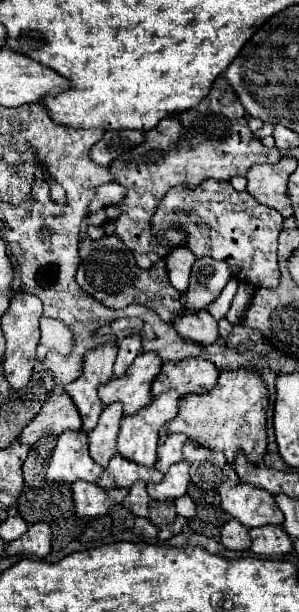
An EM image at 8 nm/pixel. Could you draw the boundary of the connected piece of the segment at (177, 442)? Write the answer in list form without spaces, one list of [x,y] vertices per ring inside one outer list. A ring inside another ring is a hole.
[[[171,435],[171,437],[159,447],[155,467],[157,467],[161,473],[167,473],[167,469],[169,469],[173,463],[183,461],[181,447],[185,445],[185,441],[187,441],[185,435]]]

